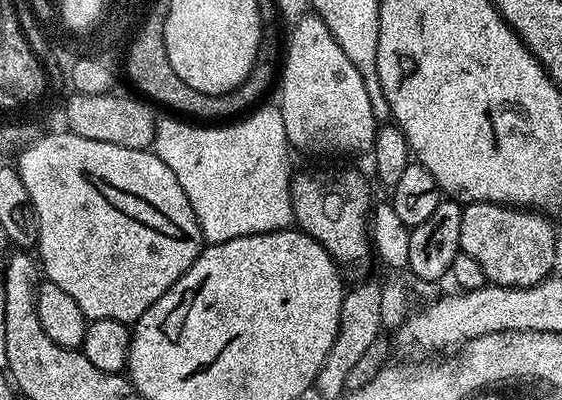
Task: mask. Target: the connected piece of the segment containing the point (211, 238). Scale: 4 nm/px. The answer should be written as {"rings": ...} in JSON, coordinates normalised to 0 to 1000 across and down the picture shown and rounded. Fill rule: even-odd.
{"rings":[[[488,258],[472,263],[415,308],[340,308],[310,288],[295,288],[290,303],[286,295],[276,310],[270,378],[286,403],[299,408],[320,468],[327,468],[327,488],[335,488],[335,508],[342,508],[342,528],[367,613],[406,608],[406,598],[427,598],[434,588],[514,573],[525,560],[516,485],[520,365],[507,338],[496,265]]]}

